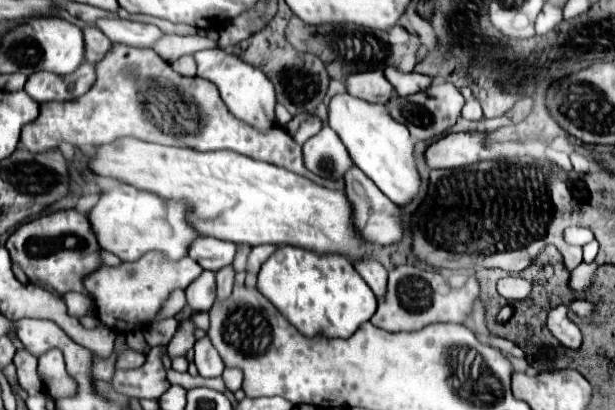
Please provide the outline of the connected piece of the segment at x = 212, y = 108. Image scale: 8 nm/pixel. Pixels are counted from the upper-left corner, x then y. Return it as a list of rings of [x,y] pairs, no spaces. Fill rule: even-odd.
[[[113,45],[113,51],[97,63],[97,83],[79,99],[69,103],[45,103],[37,123],[21,131],[21,143],[31,153],[57,149],[61,143],[75,147],[99,147],[121,137],[135,137],[149,143],[173,143],[197,151],[231,149],[241,155],[285,167],[323,187],[343,189],[345,179],[321,179],[305,163],[301,145],[279,125],[259,131],[253,125],[233,117],[219,97],[217,87],[201,77],[183,77],[171,69],[153,49]]]

